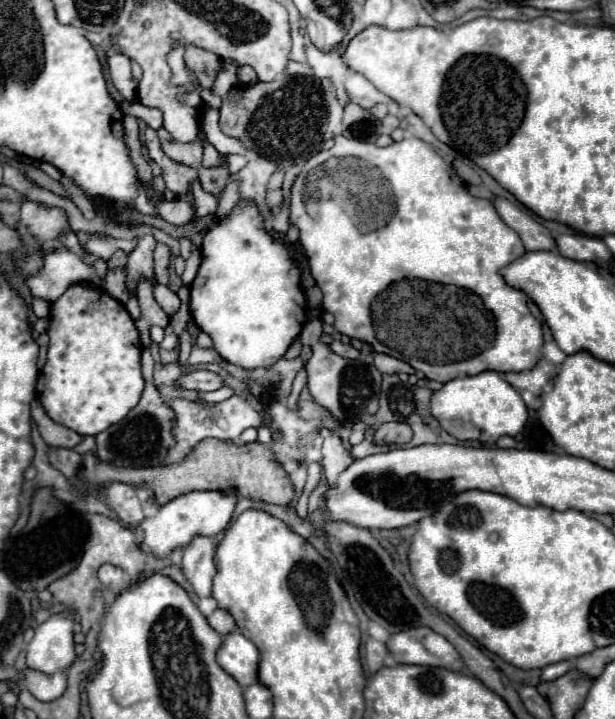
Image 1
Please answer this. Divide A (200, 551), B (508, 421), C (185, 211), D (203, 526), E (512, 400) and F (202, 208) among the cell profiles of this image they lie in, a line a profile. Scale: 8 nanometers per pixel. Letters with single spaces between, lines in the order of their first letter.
A
B E
C
D
F

